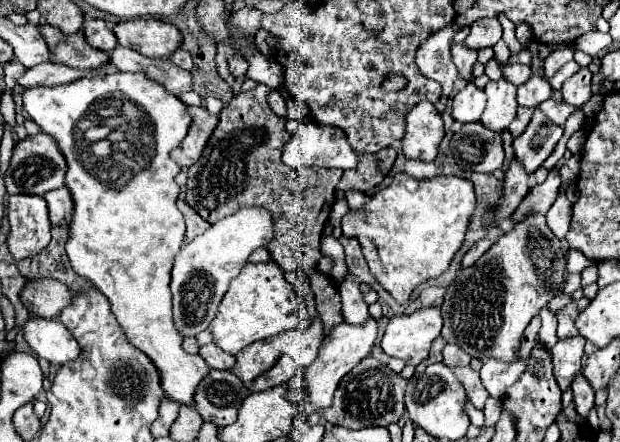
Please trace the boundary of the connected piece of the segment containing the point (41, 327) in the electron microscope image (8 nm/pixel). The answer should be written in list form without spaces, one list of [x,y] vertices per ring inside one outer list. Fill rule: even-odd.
[[[31,317],[23,325],[23,331],[33,353],[49,363],[65,365],[67,361],[79,359],[79,343],[59,321]]]

